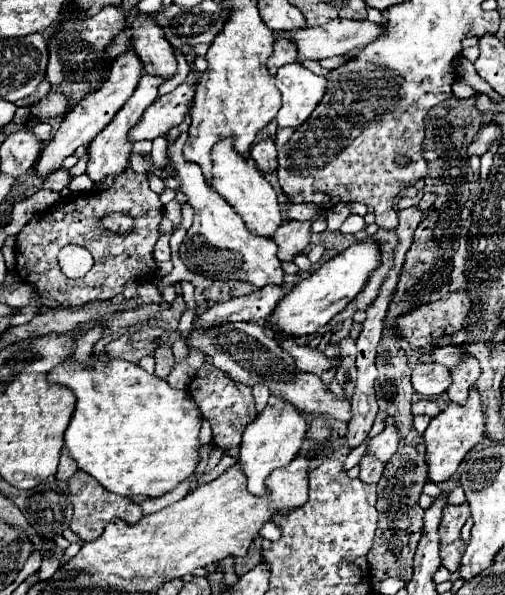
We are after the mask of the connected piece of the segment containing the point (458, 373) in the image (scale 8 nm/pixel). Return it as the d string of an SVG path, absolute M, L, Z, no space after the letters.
M458 346L458 348L462 352L462 360L460 360L460 364L456 368L450 368L452 384L448 388L448 396L456 404L466 404L468 390L476 384L476 380L480 376L480 364L478 364L478 360L474 356L464 352L464 346Z

